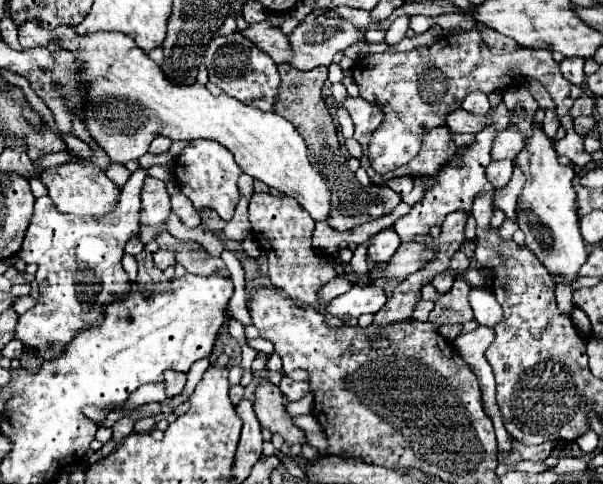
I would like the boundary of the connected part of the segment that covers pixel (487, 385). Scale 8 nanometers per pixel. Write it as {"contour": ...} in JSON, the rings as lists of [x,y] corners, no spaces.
{"contour":[[[479,326],[477,330],[463,334],[455,340],[455,348],[459,352],[459,356],[471,366],[473,374],[479,380],[479,388],[483,394],[483,408],[487,412],[487,416],[493,420],[495,426],[495,434],[497,434],[497,442],[499,442],[499,450],[501,452],[511,452],[513,450],[513,440],[511,436],[505,432],[497,402],[495,402],[495,378],[491,372],[491,366],[487,364],[483,352],[487,350],[487,346],[495,340],[495,330]]]}

